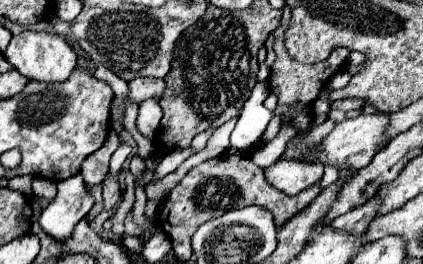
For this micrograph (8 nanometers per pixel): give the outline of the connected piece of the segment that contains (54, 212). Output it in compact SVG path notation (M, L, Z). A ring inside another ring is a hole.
M74 174L66 180L60 180L56 198L42 210L40 226L52 238L66 240L74 226L90 212L94 198L82 180L82 174Z

